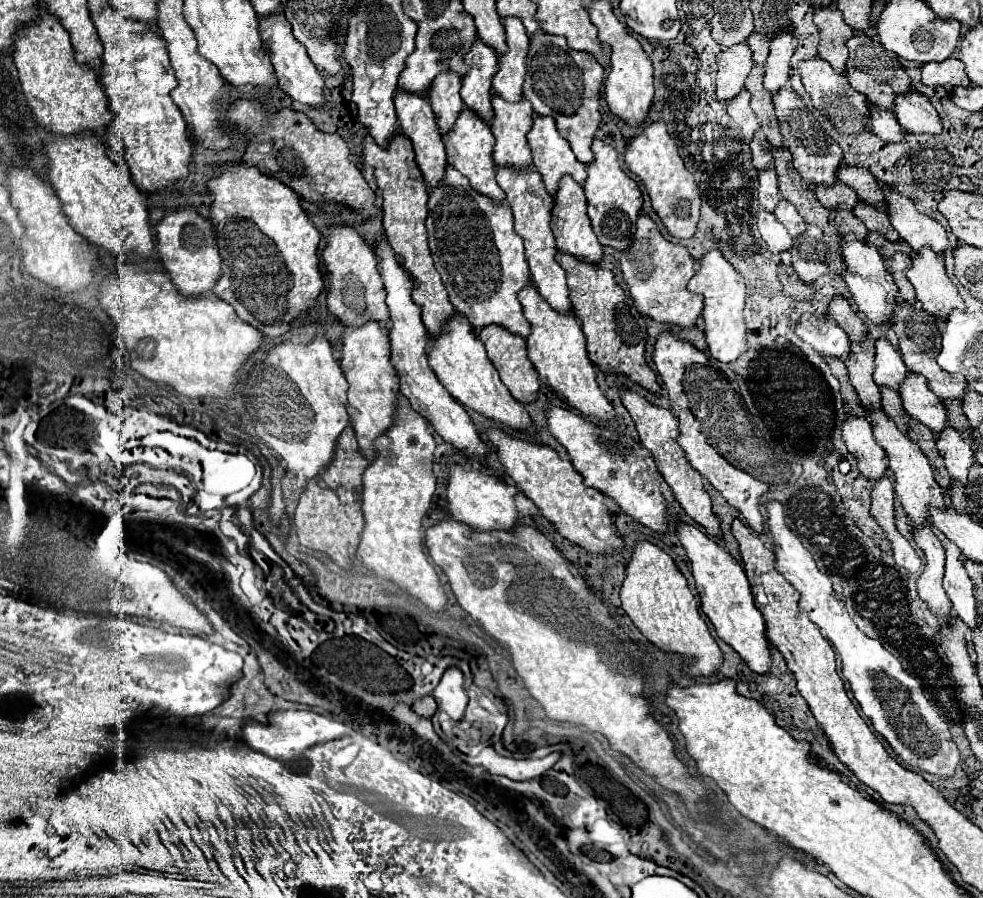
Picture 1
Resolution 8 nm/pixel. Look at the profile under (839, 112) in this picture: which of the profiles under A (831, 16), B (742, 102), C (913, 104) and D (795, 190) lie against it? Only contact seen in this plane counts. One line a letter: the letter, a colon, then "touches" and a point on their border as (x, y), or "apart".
A: touches (830, 64)
B: apart
C: apart
D: apart

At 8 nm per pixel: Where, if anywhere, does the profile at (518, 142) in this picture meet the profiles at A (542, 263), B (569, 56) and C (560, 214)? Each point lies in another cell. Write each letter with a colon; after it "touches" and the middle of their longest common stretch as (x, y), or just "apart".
A: touches (515, 167)
B: touches (531, 105)
C: apart

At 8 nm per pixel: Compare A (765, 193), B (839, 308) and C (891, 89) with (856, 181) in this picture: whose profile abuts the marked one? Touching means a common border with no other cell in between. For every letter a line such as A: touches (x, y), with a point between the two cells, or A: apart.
A: apart
B: apart
C: apart

